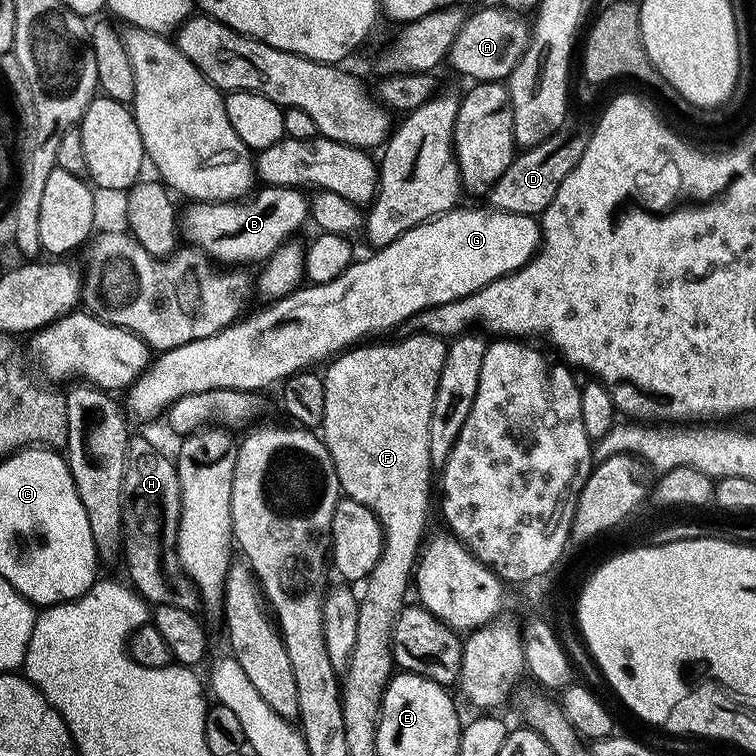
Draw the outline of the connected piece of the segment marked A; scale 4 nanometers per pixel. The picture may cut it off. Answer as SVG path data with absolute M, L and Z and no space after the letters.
M503 6L480 8L476 13L465 15L464 24L458 30L446 57L456 72L464 76L473 76L476 82L504 82L520 61L528 48L530 24L523 20L521 13Z

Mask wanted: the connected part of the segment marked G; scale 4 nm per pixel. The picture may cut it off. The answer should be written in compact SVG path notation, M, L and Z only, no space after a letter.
M457 206L452 211L406 230L385 248L375 249L370 254L373 256L365 260L357 259L341 276L330 282L301 286L289 296L265 303L268 305L261 312L254 313L249 320L237 319L235 324L229 324L210 338L198 338L194 342L186 342L186 346L159 353L151 361L150 367L126 389L127 411L132 411L140 420L152 420L159 412L160 415L167 413L175 400L190 394L209 392L215 388L259 393L260 388L268 388L276 383L279 385L296 372L316 366L319 360L327 361L367 341L371 332L388 332L399 324L401 327L422 310L460 300L474 294L479 288L485 288L500 276L517 272L536 255L542 243L537 217L484 208Z

